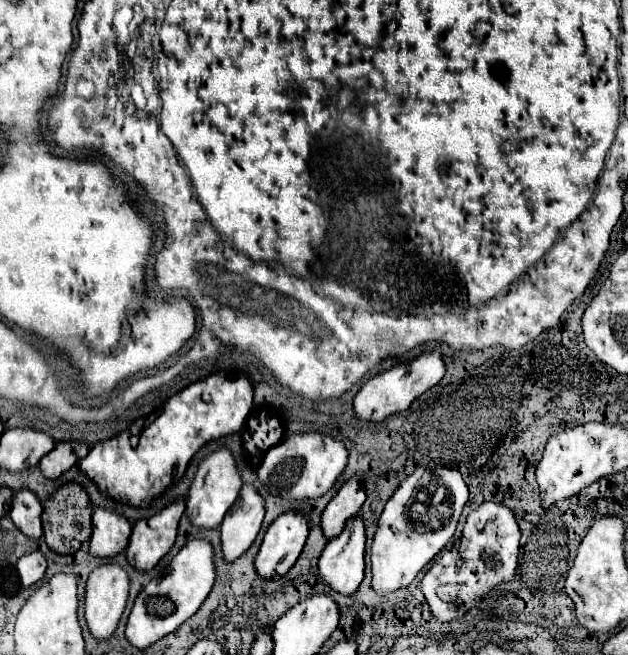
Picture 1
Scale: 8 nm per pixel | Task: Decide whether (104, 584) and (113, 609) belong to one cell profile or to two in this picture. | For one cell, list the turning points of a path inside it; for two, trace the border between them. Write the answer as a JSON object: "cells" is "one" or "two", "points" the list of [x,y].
{"cells":"one","points":[[110,597]]}

